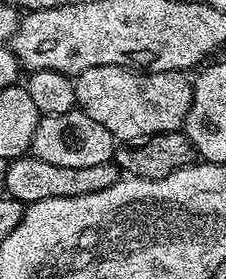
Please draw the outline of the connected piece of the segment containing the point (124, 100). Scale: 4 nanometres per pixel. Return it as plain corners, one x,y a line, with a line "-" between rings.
96,65
92,69
84,69
84,73
74,79
74,88
77,110
88,113
92,121
104,125
115,141
141,141
151,135
183,130
194,96
191,76
185,71
131,71
116,65

